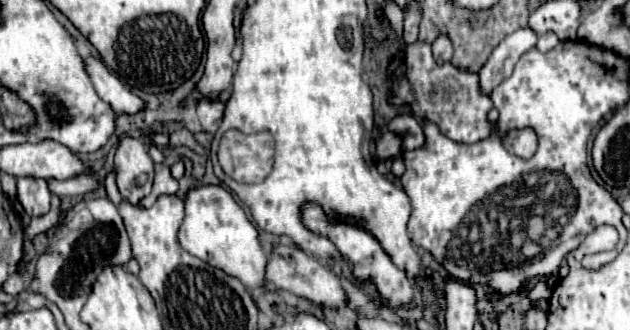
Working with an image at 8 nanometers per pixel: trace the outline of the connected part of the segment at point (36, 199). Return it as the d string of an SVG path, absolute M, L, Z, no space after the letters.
M20 177L16 181L18 185L18 201L26 209L28 215L40 217L50 211L50 189L46 179L34 179L34 177Z

